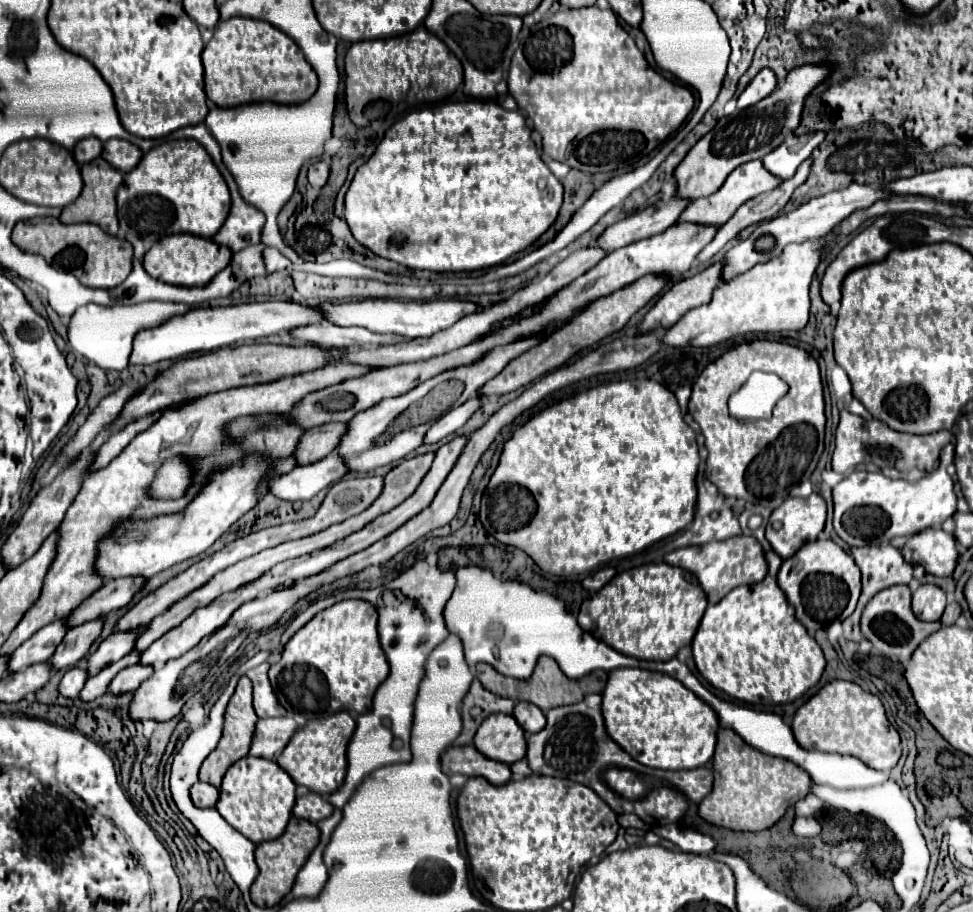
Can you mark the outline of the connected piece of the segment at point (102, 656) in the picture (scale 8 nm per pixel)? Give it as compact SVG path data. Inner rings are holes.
M144 627L136 629L134 633L114 633L106 641L102 641L102 645L88 657L88 663L86 663L88 677L94 677L110 663L116 663L118 659L128 655L130 649L134 647L134 641L136 641L134 637L138 637L142 631L144 631Z

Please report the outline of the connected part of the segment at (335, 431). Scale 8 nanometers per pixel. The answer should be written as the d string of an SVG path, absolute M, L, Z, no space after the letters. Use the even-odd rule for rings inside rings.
M326 423L320 427L308 429L308 433L304 435L304 441L300 441L298 449L294 451L296 457L300 457L300 465L320 461L328 453L336 451L344 433L346 433L346 423Z

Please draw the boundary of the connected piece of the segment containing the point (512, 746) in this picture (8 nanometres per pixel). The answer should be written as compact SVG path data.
M494 713L480 725L474 737L474 745L484 757L512 765L524 759L526 733L512 715Z

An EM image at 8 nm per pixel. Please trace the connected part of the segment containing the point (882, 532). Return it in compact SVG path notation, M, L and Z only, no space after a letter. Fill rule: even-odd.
M946 445L940 453L938 469L934 473L930 473L928 477L918 479L918 481L888 479L882 473L852 471L832 491L832 495L834 495L834 529L840 535L840 539L852 547L864 547L864 545L876 541L878 547L878 545L892 545L890 541L894 537L912 537L928 527L940 527L956 511L954 483L952 483L950 475L946 473L946 467L952 463L952 459L954 459L954 445Z

